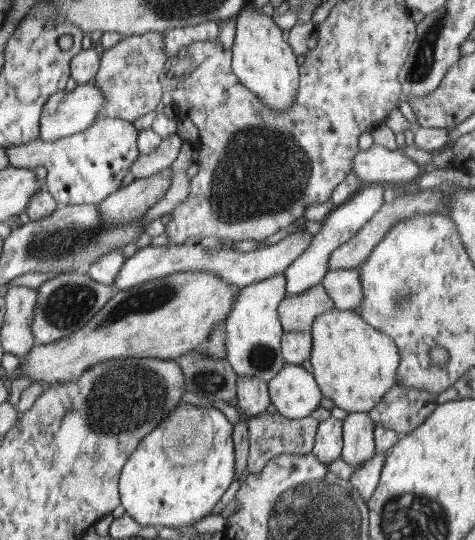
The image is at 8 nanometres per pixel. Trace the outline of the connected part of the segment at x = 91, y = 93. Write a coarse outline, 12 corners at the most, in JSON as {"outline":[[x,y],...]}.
{"outline":[[94,80],[58,91],[43,107],[39,138],[85,130],[99,117]]}

